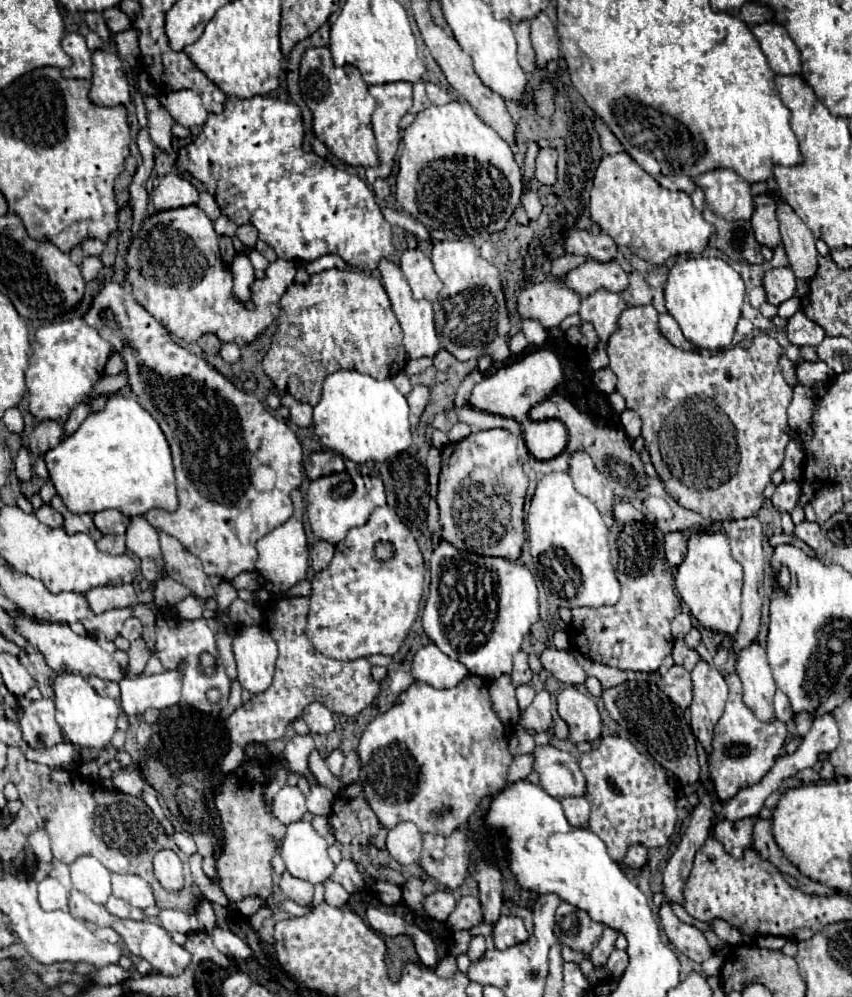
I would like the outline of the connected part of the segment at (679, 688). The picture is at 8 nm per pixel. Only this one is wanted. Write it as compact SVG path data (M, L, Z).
M673 666L657 680L657 686L671 698L673 704L677 704L681 710L685 710L691 704L693 684L691 674L683 666Z

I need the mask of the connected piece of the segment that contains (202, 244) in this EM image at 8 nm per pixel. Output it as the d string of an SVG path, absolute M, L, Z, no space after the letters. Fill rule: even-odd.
M199 206L155 212L143 220L141 230L127 248L125 280L131 286L133 298L183 342L195 344L199 336L211 332L221 342L245 346L255 342L275 322L279 298L293 284L297 268L293 262L275 260L261 280L255 278L251 284L255 310L251 312L233 296L233 274L221 258L217 238L213 222Z

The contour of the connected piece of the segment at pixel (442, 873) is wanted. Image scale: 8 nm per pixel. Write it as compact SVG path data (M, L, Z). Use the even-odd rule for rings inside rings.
M459 830L447 838L425 834L419 864L439 884L449 890L459 888L469 872L469 846L465 834Z

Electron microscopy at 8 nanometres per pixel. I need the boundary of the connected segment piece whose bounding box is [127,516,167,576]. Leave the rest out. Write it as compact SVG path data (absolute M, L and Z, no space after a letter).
M143 516L131 518L131 524L127 528L127 548L135 556L139 556L141 560L143 558L155 560L155 564L159 568L159 574L167 576L165 574L165 566L163 566L161 548L159 548L159 534Z

